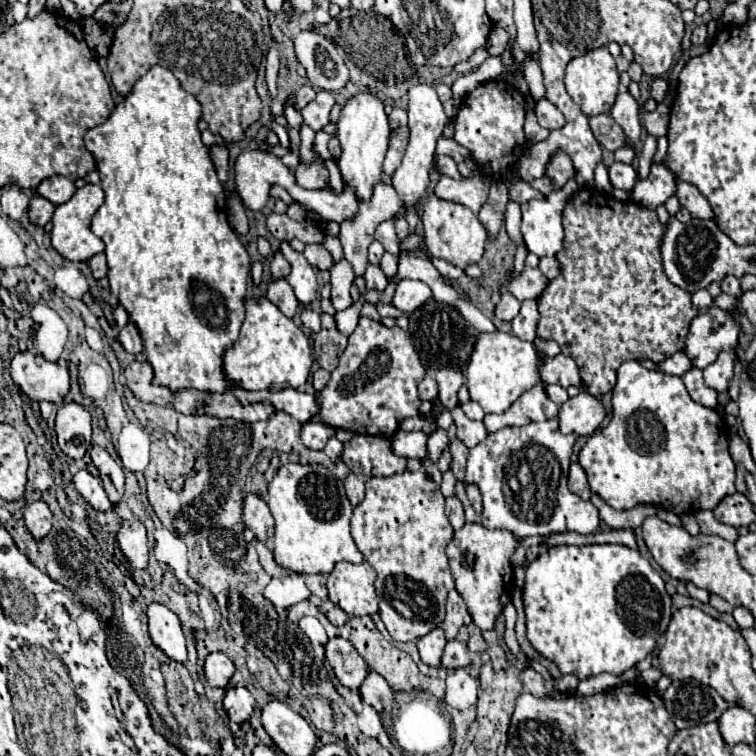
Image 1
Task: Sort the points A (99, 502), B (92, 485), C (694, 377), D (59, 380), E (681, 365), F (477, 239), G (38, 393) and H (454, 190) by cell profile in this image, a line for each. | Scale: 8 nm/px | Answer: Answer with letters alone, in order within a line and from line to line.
A B
C
D G
E
F
H

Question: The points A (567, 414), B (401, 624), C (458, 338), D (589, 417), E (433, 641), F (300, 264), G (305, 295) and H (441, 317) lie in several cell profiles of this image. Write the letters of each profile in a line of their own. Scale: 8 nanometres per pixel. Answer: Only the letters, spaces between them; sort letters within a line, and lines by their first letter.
A D
B
C H
E
F G

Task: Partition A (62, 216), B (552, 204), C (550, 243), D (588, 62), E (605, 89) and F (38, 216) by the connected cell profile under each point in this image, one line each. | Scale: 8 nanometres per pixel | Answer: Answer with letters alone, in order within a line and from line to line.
A
B C
D E
F

